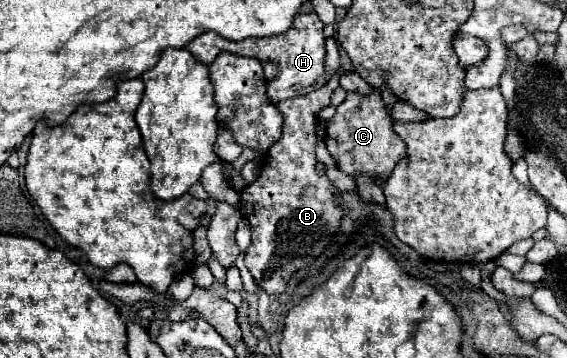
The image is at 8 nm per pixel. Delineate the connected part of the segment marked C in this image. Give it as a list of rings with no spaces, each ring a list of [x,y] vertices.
[[[372,89],[368,95],[350,91],[346,99],[336,107],[336,115],[328,121],[326,129],[326,147],[338,169],[348,175],[374,175],[374,177],[388,177],[398,163],[406,155],[404,141],[394,133],[392,117],[382,101],[380,91]]]

